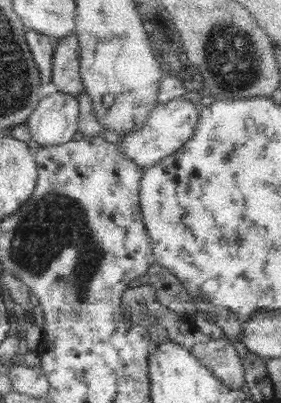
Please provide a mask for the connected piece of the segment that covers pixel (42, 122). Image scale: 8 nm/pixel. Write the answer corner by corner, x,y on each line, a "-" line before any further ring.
56,91
42,98
26,122
32,139
44,145
59,145
78,137
80,108
73,94

